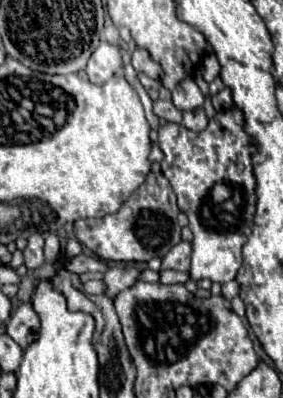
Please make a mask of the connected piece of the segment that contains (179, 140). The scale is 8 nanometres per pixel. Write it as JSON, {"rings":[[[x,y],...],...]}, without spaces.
{"rings":[[[237,108],[217,112],[205,132],[189,132],[183,124],[169,122],[157,132],[163,152],[161,172],[169,180],[177,196],[177,206],[187,214],[189,228],[195,236],[189,270],[191,280],[209,278],[219,284],[235,280],[241,268],[241,248],[249,238],[257,204],[251,166],[251,154],[257,148],[243,130],[241,112]]]}

